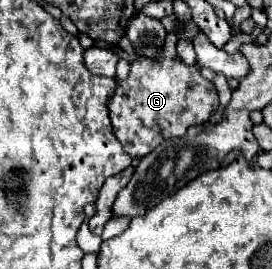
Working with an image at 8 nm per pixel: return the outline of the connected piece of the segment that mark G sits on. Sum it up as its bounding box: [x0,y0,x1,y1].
[108,32,220,158]

